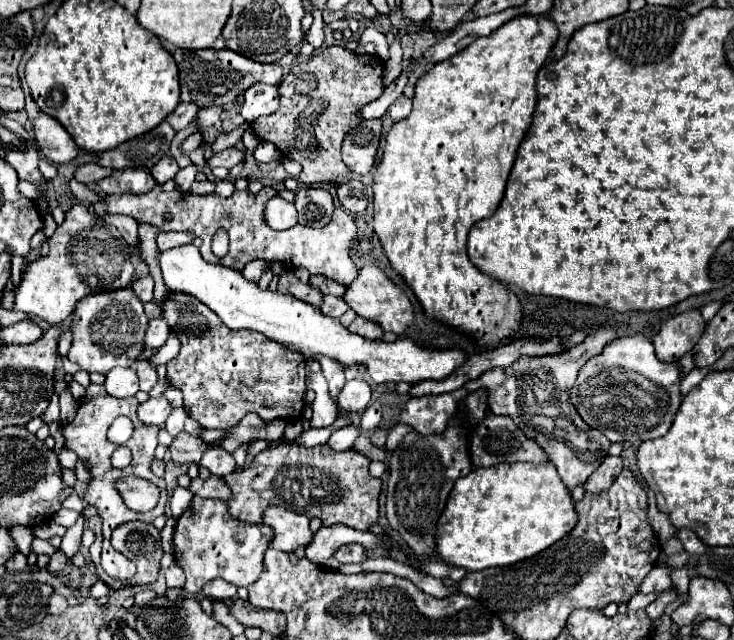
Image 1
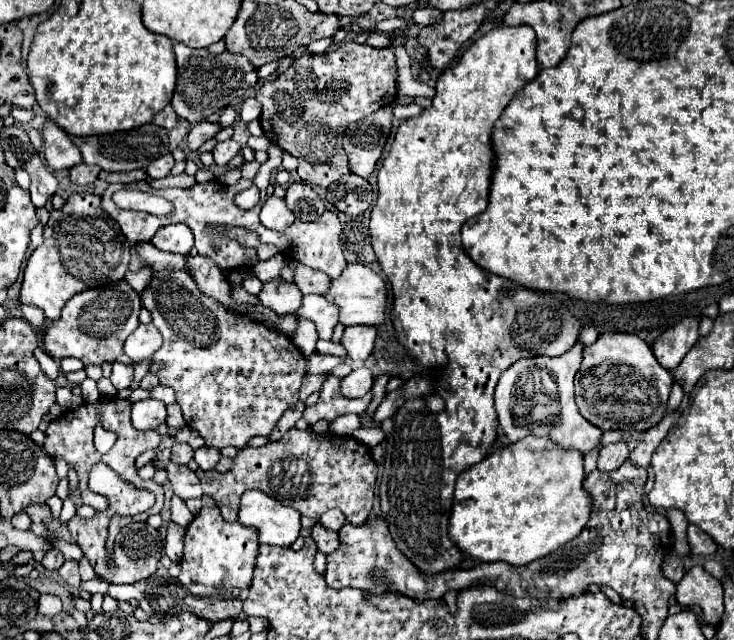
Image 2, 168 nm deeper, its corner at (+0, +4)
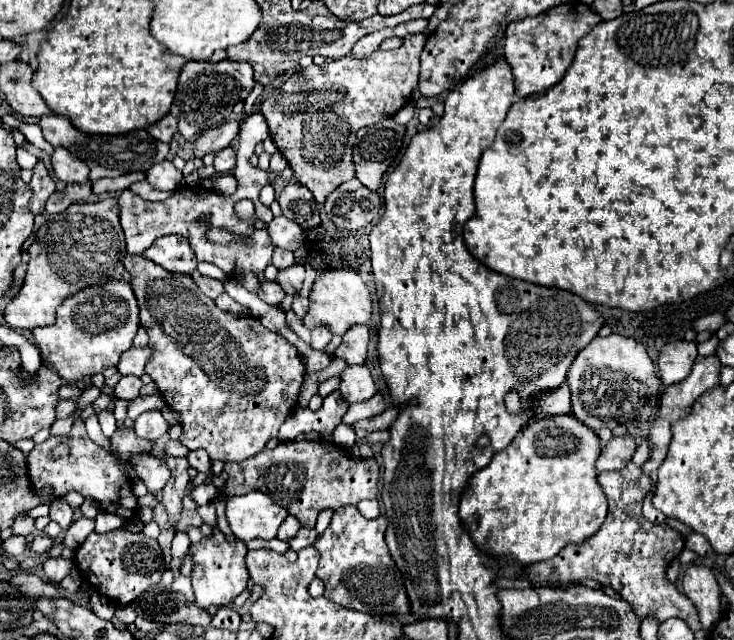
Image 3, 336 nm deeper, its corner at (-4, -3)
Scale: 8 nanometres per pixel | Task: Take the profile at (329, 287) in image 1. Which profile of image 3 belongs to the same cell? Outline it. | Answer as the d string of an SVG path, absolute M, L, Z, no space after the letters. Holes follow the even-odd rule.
M292 264L290 268L280 270L280 274L278 274L278 280L276 280L276 282L286 290L286 294L296 296L296 294L300 294L300 290L302 290L304 274L306 274L304 264Z

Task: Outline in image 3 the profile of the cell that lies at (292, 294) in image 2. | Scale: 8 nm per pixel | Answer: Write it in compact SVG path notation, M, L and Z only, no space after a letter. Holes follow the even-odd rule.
M268 280L262 282L258 296L260 296L266 304L272 304L272 306L282 306L282 302L284 302L284 298L286 298L284 290L280 290L280 284L278 284L278 282L268 282Z

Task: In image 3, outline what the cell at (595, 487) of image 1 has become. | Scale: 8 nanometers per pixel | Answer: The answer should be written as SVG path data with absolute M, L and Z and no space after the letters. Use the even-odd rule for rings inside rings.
M622 436L622 438L612 438L604 448L600 458L596 460L598 472L610 472L610 470L622 470L630 460L636 450L636 442L632 436Z

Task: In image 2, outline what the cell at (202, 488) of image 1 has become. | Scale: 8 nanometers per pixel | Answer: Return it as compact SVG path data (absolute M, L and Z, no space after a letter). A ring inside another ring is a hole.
M158 457L152 459L152 465L156 469L164 469L168 473L168 481L172 485L172 491L182 501L188 501L188 499L194 499L194 497L202 497L200 479L186 465L176 465L172 461L162 461Z

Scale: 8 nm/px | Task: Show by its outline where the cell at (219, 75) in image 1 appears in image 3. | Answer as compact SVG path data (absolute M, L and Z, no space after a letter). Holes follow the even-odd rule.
M222 60L216 64L214 62L186 62L184 68L180 70L178 92L172 104L172 114L178 118L178 132L186 140L190 140L212 126L224 124L230 118L232 108L238 102L244 102L248 96L248 88L244 88L246 86L244 82L254 84L252 68L248 64L236 64L228 60Z

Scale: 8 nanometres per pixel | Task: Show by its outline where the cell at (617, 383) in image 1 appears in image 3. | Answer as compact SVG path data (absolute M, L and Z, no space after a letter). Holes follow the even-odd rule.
M610 334L606 338L596 336L572 362L568 370L568 382L572 390L572 414L592 430L610 428L620 424L644 424L652 422L660 404L660 378L646 348L634 338Z

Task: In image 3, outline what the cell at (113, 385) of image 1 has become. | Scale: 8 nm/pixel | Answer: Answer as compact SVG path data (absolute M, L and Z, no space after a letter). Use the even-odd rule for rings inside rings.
M122 376L120 382L114 386L114 396L124 400L134 400L142 388L142 380L138 376Z

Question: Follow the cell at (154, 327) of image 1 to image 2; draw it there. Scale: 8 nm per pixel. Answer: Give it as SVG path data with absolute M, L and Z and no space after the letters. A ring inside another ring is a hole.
M148 323L138 325L138 329L126 339L124 353L132 359L132 365L136 365L148 361L160 347L162 347L162 335L160 331L156 331L156 327L152 327L152 323Z

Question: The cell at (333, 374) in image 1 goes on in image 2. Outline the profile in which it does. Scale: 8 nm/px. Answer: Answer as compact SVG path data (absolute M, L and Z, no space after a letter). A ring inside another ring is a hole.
M328 377L320 389L320 399L316 405L306 407L304 411L304 421L308 425L314 425L316 421L324 419L332 423L340 415L356 413L362 415L370 403L370 393L360 399L348 399L340 393L340 379L338 377Z

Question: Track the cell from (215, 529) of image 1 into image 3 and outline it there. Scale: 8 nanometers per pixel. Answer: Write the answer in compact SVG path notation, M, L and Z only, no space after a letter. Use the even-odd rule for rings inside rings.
M214 528L212 534L202 538L198 544L190 546L194 570L192 570L192 588L194 588L194 598L200 608L208 606L228 606L238 594L246 590L246 584L250 580L248 568L244 566L244 558L248 554L248 548L240 540L228 540L220 528Z

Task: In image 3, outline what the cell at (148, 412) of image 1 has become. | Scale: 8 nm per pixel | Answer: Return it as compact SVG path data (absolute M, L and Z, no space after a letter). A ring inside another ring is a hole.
M148 410L144 414L140 414L134 422L134 432L138 434L138 438L146 438L146 440L158 440L160 436L168 434L170 424L164 420L160 410Z

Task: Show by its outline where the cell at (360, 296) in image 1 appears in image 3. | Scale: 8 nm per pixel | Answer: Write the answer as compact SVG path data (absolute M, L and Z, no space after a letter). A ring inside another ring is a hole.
M322 270L318 274L310 292L310 312L304 318L304 324L310 330L324 324L334 334L344 336L350 326L354 324L368 326L370 320L372 320L372 298L366 284L354 270Z

